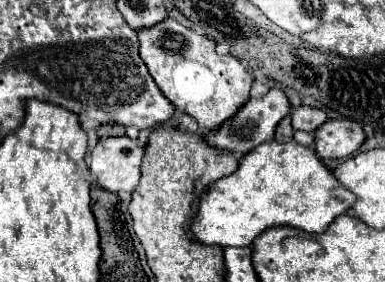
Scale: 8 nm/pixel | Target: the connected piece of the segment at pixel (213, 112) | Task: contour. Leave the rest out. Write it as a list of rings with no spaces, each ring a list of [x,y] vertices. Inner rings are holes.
[[[165,19],[161,25],[141,29],[141,59],[151,77],[175,109],[191,115],[205,133],[211,133],[231,119],[241,105],[251,97],[253,75],[233,55],[217,55],[215,41],[197,35],[175,19]]]

